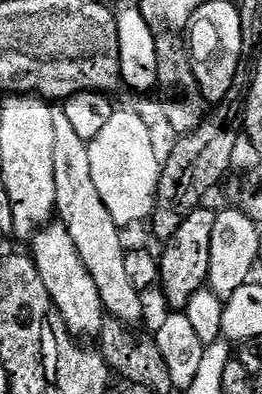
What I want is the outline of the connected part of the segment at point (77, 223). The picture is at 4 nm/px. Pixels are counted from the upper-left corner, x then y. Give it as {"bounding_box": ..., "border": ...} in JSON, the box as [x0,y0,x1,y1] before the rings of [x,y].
{"bounding_box":[54,109,143,325],"border":[[[63,109],[54,110],[54,185],[56,186],[56,215],[59,222],[74,237],[78,253],[98,285],[105,312],[111,318],[123,319],[129,325],[139,324],[143,317],[141,291],[130,283],[125,270],[126,245],[120,240],[121,228],[117,227],[110,209],[102,205],[102,197],[90,174],[89,140],[78,137]]]}

